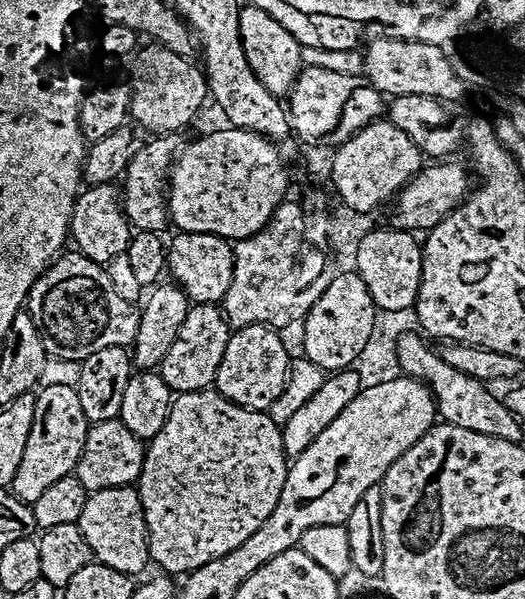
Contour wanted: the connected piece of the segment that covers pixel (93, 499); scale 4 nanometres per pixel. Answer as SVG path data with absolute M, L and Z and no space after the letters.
M118 485L112 489L97 489L88 496L85 511L81 511L77 522L85 543L89 543L94 560L122 573L138 575L149 565L147 551L147 528L143 508L139 502L138 488Z

